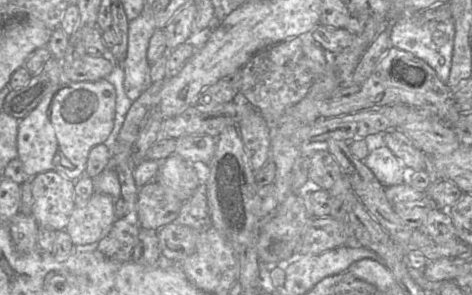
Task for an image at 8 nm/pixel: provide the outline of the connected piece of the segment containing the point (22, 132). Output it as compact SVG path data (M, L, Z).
M105 78L60 83L48 93L18 125L17 157L26 176L55 171L72 181L80 178L91 148L105 143L113 129L115 100L115 88Z

